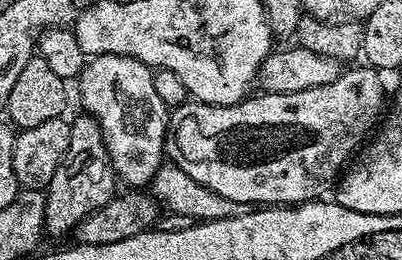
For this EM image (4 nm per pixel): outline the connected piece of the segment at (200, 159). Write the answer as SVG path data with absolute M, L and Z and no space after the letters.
M359 66L348 67L351 68L348 72L347 69L340 71L337 82L329 82L329 86L317 86L313 90L285 94L263 92L259 96L251 94L240 104L185 103L170 113L170 159L185 170L189 178L201 182L201 186L238 204L294 206L320 199L323 191L340 179L345 165L368 139L384 111L383 80L379 77L382 75L370 66L355 67Z

